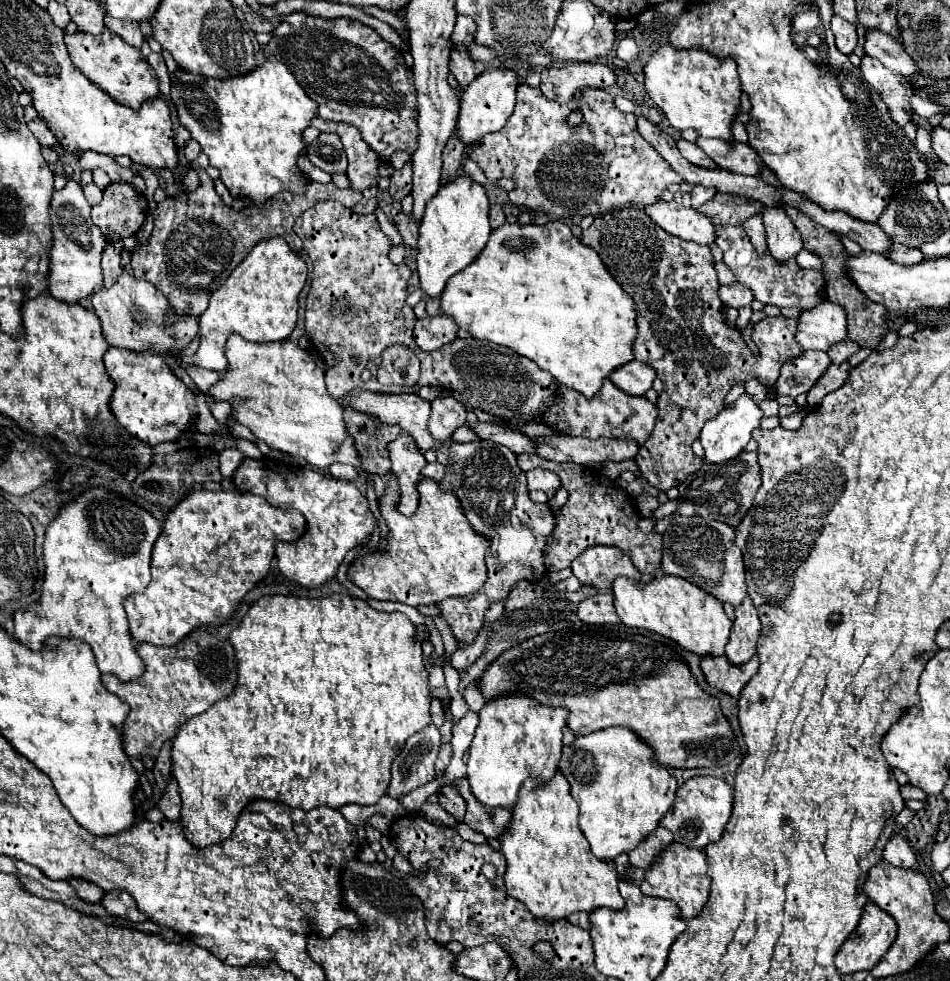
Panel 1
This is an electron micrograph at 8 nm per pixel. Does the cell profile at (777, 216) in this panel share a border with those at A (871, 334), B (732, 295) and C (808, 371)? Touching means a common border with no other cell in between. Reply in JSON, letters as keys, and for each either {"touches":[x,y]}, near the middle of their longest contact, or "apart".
{"A":{"touches":[793,224]},"B":"apart","C":"apart"}

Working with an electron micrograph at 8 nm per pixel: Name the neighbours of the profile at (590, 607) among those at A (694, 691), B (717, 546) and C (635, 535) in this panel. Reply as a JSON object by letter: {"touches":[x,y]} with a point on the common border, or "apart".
{"A":{"touches":[602,624]},"B":"apart","C":"apart"}

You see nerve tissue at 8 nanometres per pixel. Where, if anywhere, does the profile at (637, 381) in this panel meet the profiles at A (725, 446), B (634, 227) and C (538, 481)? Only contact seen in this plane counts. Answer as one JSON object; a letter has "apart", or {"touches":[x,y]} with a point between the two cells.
{"A":"apart","B":{"touches":[648,365]},"C":"apart"}

